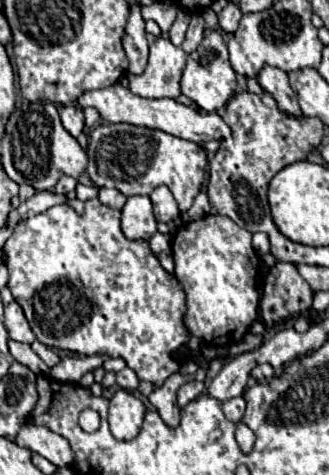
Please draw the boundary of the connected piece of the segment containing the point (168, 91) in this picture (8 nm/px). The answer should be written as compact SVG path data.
M156 39L150 45L150 59L146 71L142 75L128 75L130 91L148 99L170 97L176 99L180 95L180 77L186 65L186 53L182 47L172 45L170 39Z

